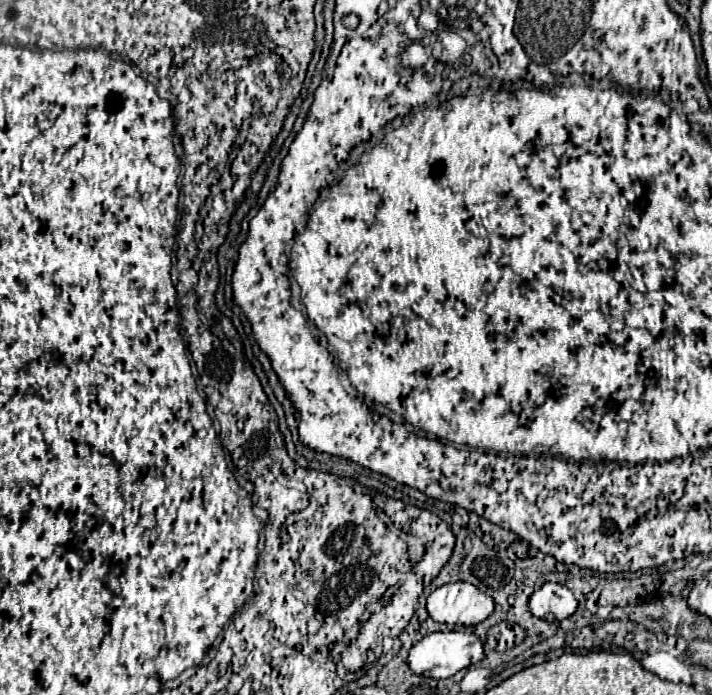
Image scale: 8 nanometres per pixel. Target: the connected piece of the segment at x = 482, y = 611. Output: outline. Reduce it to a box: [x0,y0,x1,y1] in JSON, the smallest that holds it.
[427,582,493,628]

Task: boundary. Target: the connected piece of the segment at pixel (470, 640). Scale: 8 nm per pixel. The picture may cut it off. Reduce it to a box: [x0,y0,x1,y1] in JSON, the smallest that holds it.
[409,632,485,678]

